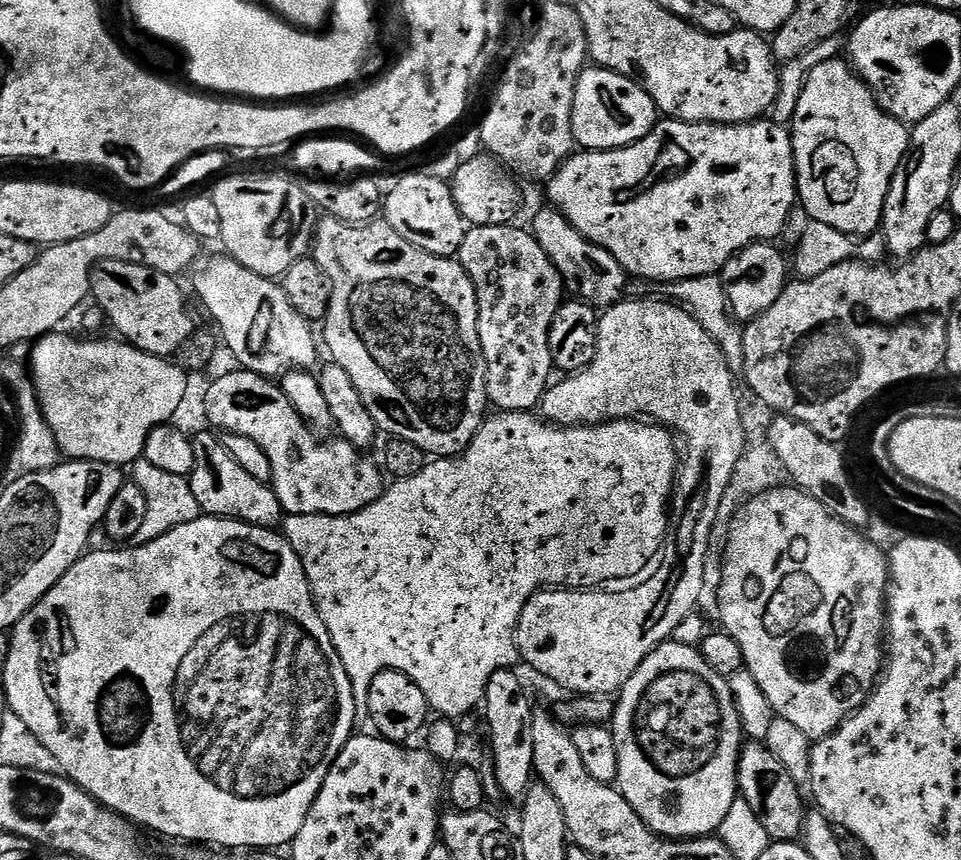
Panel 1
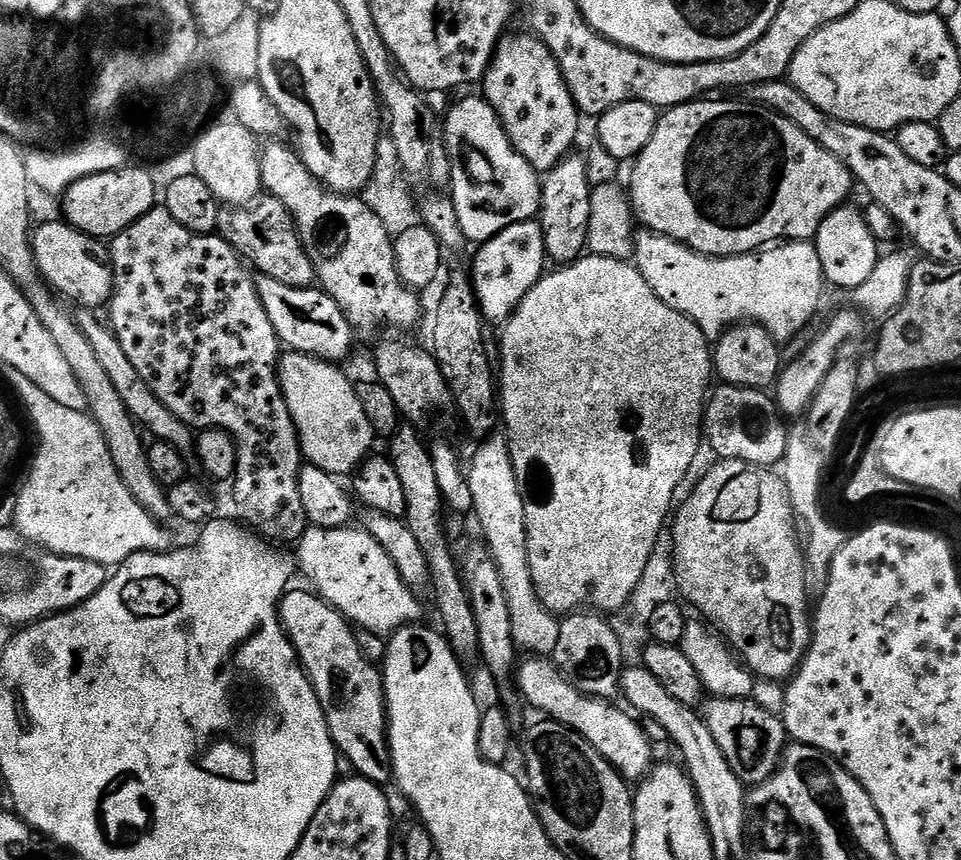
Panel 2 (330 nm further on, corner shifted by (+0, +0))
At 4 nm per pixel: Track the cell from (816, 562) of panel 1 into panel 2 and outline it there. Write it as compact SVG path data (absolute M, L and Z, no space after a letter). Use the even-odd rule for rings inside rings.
M720 460L705 476L695 481L696 489L684 500L684 505L677 507L674 519L670 524L672 534L672 564L676 568L676 587L679 595L685 596L705 621L711 622L718 629L719 635L738 653L739 659L757 677L765 680L787 681L804 661L804 654L812 643L812 620L810 619L810 593L806 582L807 566L805 564L805 549L802 540L796 537L797 513L793 511L791 499L788 496L784 477L779 471L759 464L747 464L741 460Z

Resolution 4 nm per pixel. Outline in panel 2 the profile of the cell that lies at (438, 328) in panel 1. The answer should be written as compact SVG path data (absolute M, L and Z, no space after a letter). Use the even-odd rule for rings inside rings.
M268 142L260 148L260 182L263 191L269 196L277 196L290 210L290 214L296 219L296 229L300 235L302 246L306 254L310 254L310 262L316 271L316 279L319 287L328 293L334 302L346 314L346 318L352 323L353 329L376 328L385 326L412 330L420 322L420 297L408 285L400 281L400 275L396 269L396 250L393 237L390 236L374 214L371 207L364 203L356 194L341 194L324 187L319 180L315 180L301 162L300 155L296 153L291 143L276 144L280 142Z

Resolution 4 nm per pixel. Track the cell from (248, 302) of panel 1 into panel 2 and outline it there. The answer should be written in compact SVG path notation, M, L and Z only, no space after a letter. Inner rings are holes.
M285 351L280 357L280 389L286 398L286 406L290 410L290 418L296 427L300 439L300 451L307 463L318 466L318 470L326 470L332 476L345 478L357 471L360 465L373 451L372 443L378 435L371 426L369 418L363 412L362 403L356 393L356 385L344 372L339 372L335 363L319 360L301 352Z

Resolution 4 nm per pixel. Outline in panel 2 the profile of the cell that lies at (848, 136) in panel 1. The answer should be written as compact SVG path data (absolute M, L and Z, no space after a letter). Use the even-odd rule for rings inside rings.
M841 206L834 209L822 222L822 226L818 226L814 237L825 281L831 287L833 284L834 287L845 290L862 286L862 282L866 282L866 278L874 274L874 266L882 255L881 245L870 232L863 211L859 207L857 209L848 207Z

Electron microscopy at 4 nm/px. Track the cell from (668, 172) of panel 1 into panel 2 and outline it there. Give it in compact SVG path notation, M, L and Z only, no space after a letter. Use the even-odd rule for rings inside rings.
M701 98L693 100L690 104L683 104L677 108L669 108L657 119L654 138L646 142L640 155L635 157L632 168L632 188L630 184L630 199L635 219L647 231L659 232L661 236L668 236L677 240L679 244L693 248L704 256L741 256L747 252L763 250L777 242L791 242L794 240L811 241L815 237L818 226L827 218L834 209L841 207L844 200L854 189L854 177L840 159L830 150L826 150L814 138L807 136L794 122L782 118L776 112L769 112L751 102L738 104L734 100L720 100L724 98Z

